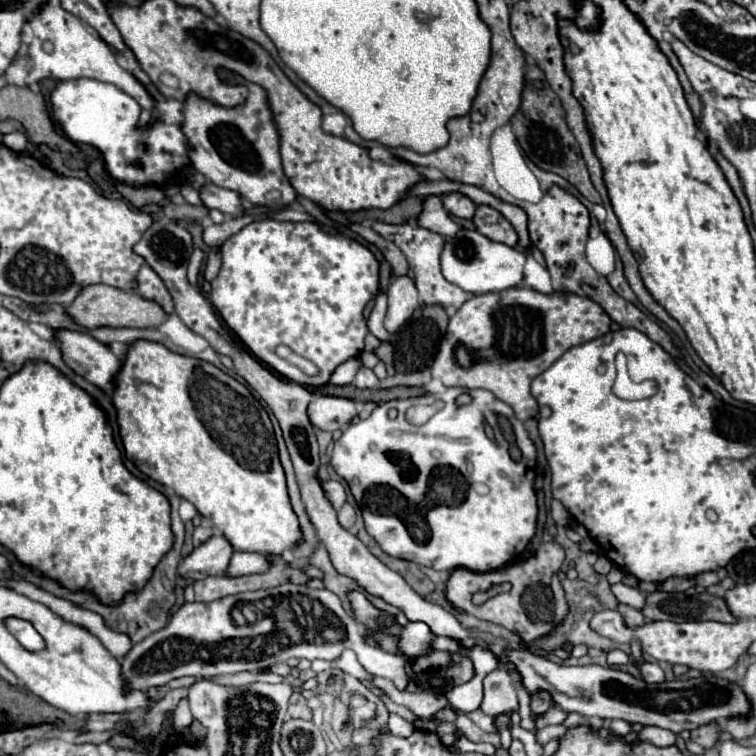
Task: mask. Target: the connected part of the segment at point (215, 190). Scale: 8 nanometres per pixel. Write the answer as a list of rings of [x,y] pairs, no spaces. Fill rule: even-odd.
[[[208,182],[200,190],[200,198],[208,208],[216,208],[228,216],[242,216],[244,214],[244,198],[238,192],[220,188],[212,182]]]

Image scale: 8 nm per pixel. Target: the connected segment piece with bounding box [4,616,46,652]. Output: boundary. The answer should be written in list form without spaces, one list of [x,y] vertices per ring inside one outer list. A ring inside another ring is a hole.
[[[10,616],[8,620],[4,620],[8,632],[12,632],[16,636],[16,640],[28,650],[28,652],[40,652],[46,648],[44,638],[36,632],[36,628],[32,626],[30,620],[20,620]]]

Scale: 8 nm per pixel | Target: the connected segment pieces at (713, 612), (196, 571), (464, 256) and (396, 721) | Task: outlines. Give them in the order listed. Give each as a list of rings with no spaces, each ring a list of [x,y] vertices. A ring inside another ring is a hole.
[[[652,592],[646,594],[642,614],[650,620],[672,620],[672,622],[694,622],[694,620],[716,620],[732,624],[736,618],[730,614],[724,598],[708,592],[686,596],[678,592]]]
[[[214,534],[182,560],[182,564],[178,566],[178,576],[188,580],[202,580],[212,574],[224,574],[232,554],[232,544],[224,536]]]
[[[460,230],[454,240],[448,240],[442,250],[442,274],[448,282],[472,294],[504,292],[522,282],[522,266],[526,254],[500,242],[492,242],[476,230]]]
[[[390,714],[390,722],[388,722],[388,726],[390,726],[392,734],[396,734],[396,736],[400,736],[400,738],[408,738],[408,736],[416,730],[410,722],[402,720],[402,718],[396,716],[396,714]]]

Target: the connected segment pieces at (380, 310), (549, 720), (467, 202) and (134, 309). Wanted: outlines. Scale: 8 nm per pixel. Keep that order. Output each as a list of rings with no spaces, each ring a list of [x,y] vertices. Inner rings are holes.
[[[380,293],[378,298],[376,298],[376,306],[374,306],[372,314],[370,314],[370,320],[368,320],[368,330],[370,330],[376,338],[380,338],[380,340],[386,340],[386,338],[388,338],[388,332],[386,332],[386,328],[382,326],[387,308],[387,295],[385,293]]]
[[[552,708],[550,712],[546,712],[544,716],[540,716],[540,718],[536,720],[536,728],[540,730],[540,728],[544,728],[544,726],[548,726],[548,724],[562,724],[566,718],[568,718],[568,712],[566,712],[566,710],[562,710],[562,708]]]
[[[444,194],[442,204],[450,214],[454,214],[458,218],[466,218],[466,220],[470,220],[476,210],[476,204],[464,194]]]
[[[92,284],[92,286],[84,286],[80,290],[80,294],[76,296],[76,300],[72,304],[66,306],[66,314],[80,326],[94,330],[100,326],[110,326],[110,328],[122,328],[122,326],[130,326],[130,328],[154,328],[160,326],[162,322],[168,320],[166,312],[152,300],[146,300],[134,292],[124,292],[112,286],[104,286],[104,284]]]

